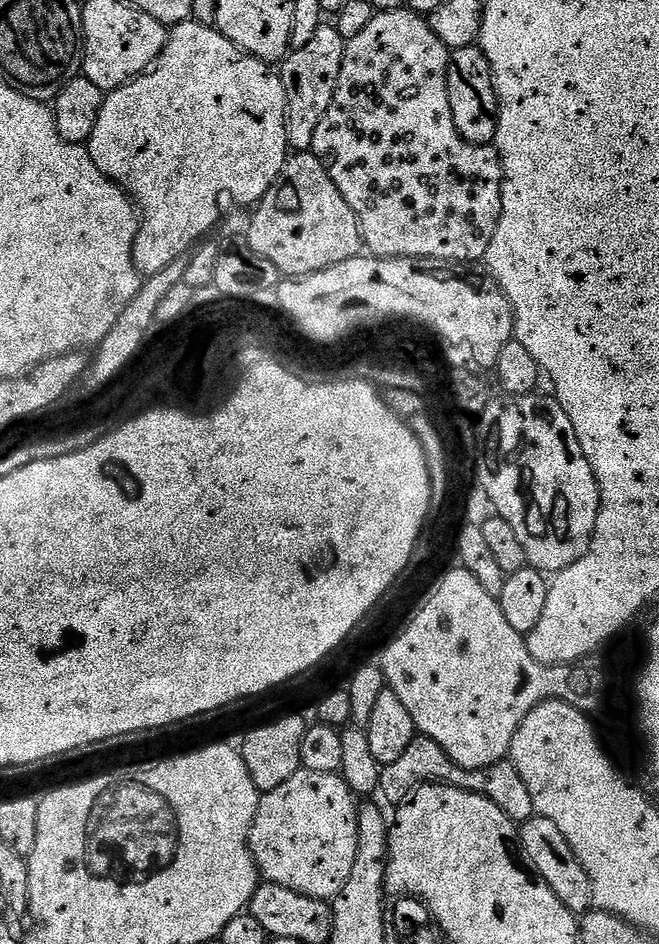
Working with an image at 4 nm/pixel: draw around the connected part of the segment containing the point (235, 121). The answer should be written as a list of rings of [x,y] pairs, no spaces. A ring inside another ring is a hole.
[[[193,19],[183,20],[169,31],[162,54],[158,54],[158,58],[141,76],[135,76],[129,84],[115,88],[105,95],[98,122],[94,122],[94,134],[86,147],[90,158],[94,158],[94,166],[98,166],[98,170],[102,170],[106,178],[110,178],[127,192],[136,205],[140,213],[140,229],[134,242],[134,266],[140,271],[141,277],[153,276],[158,274],[158,270],[170,266],[170,262],[187,257],[207,237],[204,235],[219,222],[227,204],[237,200],[240,204],[255,206],[268,193],[270,186],[274,186],[278,174],[282,174],[282,166],[290,155],[286,138],[286,90],[279,75],[269,65],[234,46],[234,42],[230,42],[230,38],[223,36],[215,26],[200,24]]]

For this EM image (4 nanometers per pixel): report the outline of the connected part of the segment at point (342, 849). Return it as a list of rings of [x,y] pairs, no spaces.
[[[302,766],[296,771],[294,778],[286,778],[286,782],[278,786],[278,790],[270,790],[261,795],[248,845],[256,859],[256,867],[267,883],[286,886],[286,890],[330,902],[336,897],[338,890],[346,886],[346,878],[350,878],[350,870],[354,866],[354,854],[358,854],[357,797],[349,790],[343,776]]]

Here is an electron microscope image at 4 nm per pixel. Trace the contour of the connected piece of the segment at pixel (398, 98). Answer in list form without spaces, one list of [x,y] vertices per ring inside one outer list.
[[[407,8],[376,12],[366,30],[354,34],[344,45],[342,54],[342,70],[338,74],[338,86],[334,90],[334,98],[330,102],[330,110],[318,122],[314,130],[314,142],[311,152],[326,166],[338,194],[346,198],[346,206],[354,210],[360,227],[360,239],[363,247],[373,256],[390,258],[426,258],[427,260],[451,260],[453,264],[471,265],[472,260],[484,260],[486,250],[490,246],[490,238],[494,238],[494,230],[498,226],[498,218],[502,214],[502,182],[504,168],[500,165],[500,155],[492,144],[471,144],[458,134],[454,126],[454,114],[450,110],[448,97],[448,57],[450,49],[443,44],[428,25],[425,17]]]

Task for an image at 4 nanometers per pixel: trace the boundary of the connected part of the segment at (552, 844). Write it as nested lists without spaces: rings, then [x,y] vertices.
[[[537,815],[530,817],[525,824],[519,825],[518,839],[523,859],[530,865],[531,871],[535,875],[541,876],[550,886],[550,890],[554,890],[554,894],[558,894],[558,898],[562,902],[562,906],[566,906],[566,910],[577,914],[593,911],[590,878],[586,874],[582,862],[578,862],[574,850],[570,850],[570,842],[566,842],[566,838],[562,838],[558,826],[554,826],[554,822],[550,822],[550,818],[542,818]]]

